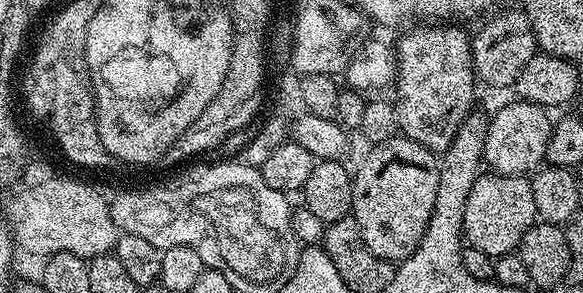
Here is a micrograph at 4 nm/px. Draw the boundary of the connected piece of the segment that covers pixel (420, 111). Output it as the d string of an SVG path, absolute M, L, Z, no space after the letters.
M421 23L395 45L397 127L404 136L434 151L443 151L473 105L475 74L470 34L453 23Z

